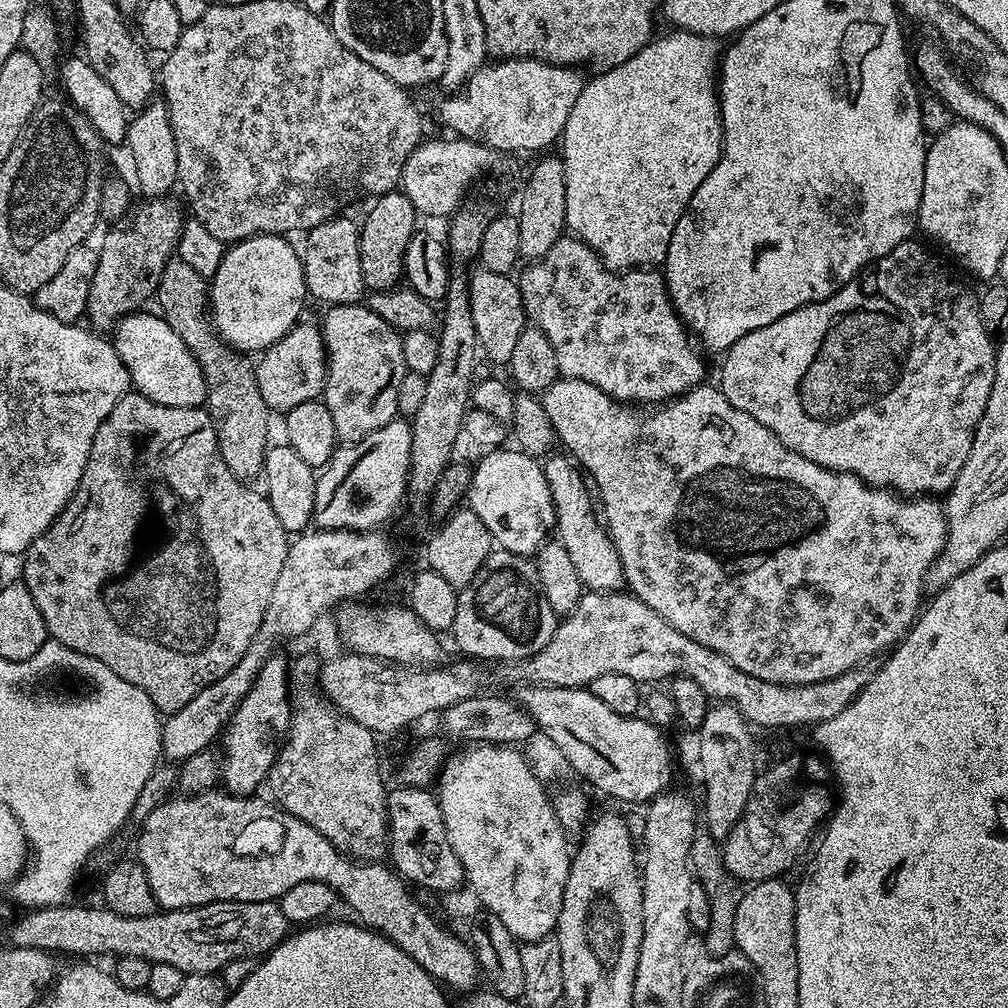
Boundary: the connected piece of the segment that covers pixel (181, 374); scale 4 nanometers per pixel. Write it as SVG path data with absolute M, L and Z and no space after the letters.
M148 311L120 317L110 336L118 358L126 366L131 387L162 406L201 407L207 401L208 387L194 354L190 354L186 342L174 334L163 316Z

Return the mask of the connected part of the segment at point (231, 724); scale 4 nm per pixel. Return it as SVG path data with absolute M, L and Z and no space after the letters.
M273 654L265 660L258 670L256 681L242 698L242 702L234 710L222 731L224 740L224 756L222 752L222 784L227 791L237 796L247 796L257 791L256 787L263 785L268 778L270 766L274 766L280 745L288 735L288 727L292 721L292 702L290 699L290 660L289 657Z

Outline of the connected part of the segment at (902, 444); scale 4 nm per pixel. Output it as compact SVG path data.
M906 239L890 254L886 254L870 270L856 276L846 286L839 288L835 294L825 300L802 306L774 322L762 326L750 334L742 334L734 346L723 353L720 364L720 381L718 387L730 406L738 406L750 418L762 422L787 448L818 462L818 466L829 468L832 472L848 472L852 476L871 484L873 488L887 488L908 498L917 496L939 497L954 486L966 458L970 458L970 446L978 430L978 422L990 402L990 390L994 386L996 373L996 349L993 337L988 335L986 326L982 326L980 301L977 293L971 292L960 280L955 280L944 269L944 264L936 256L931 256L920 244L912 244Z

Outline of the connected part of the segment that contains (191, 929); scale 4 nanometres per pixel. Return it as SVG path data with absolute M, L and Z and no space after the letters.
M223 900L203 904L197 908L158 910L153 916L123 916L110 911L107 906L83 908L80 904L72 903L56 904L52 908L33 908L20 914L24 916L18 918L16 916L7 925L7 943L14 948L33 948L53 954L69 952L72 956L104 956L107 952L113 952L113 957L116 958L122 956L142 958L149 965L174 966L185 974L216 974L226 966L226 962L234 962L234 958L267 956L290 932L288 919L282 914L279 903L270 900L266 902Z

